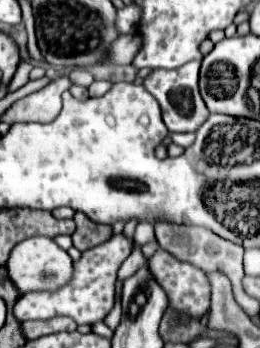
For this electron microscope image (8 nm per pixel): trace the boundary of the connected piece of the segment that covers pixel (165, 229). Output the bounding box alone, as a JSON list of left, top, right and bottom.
[154,221,244,285]

